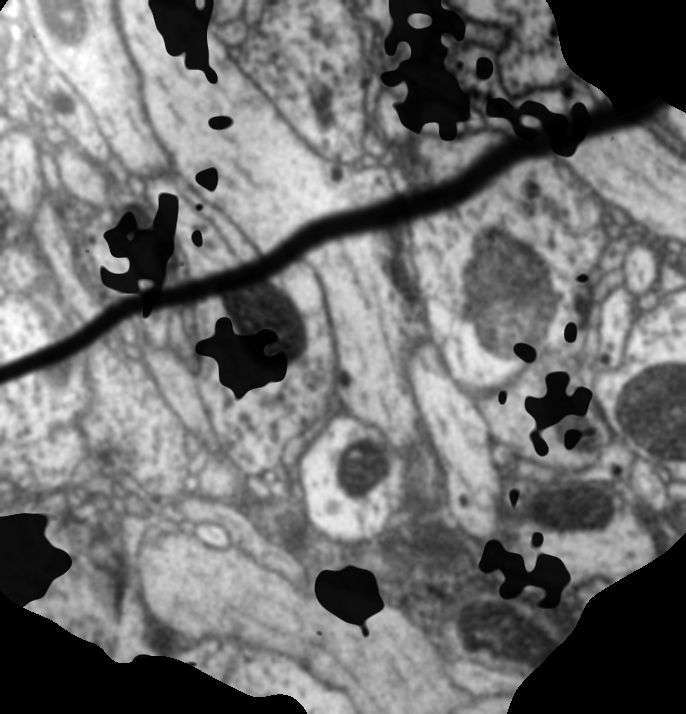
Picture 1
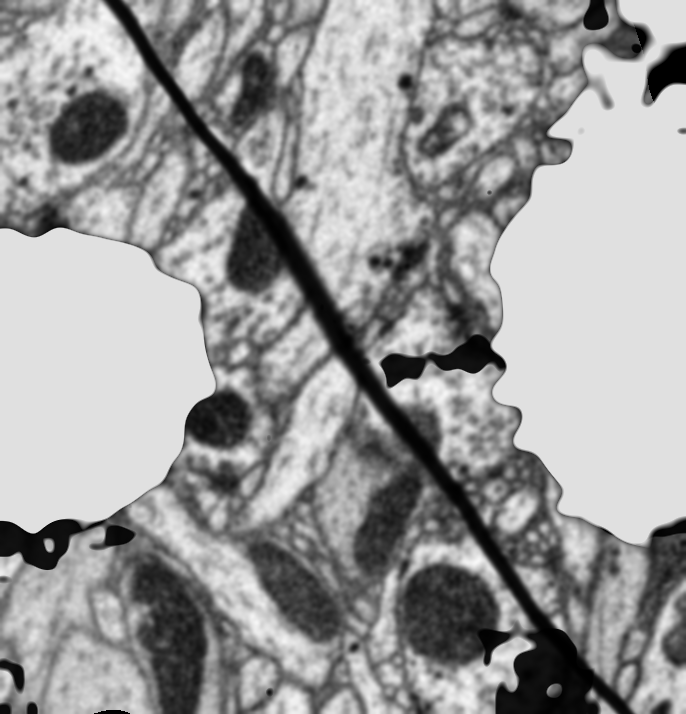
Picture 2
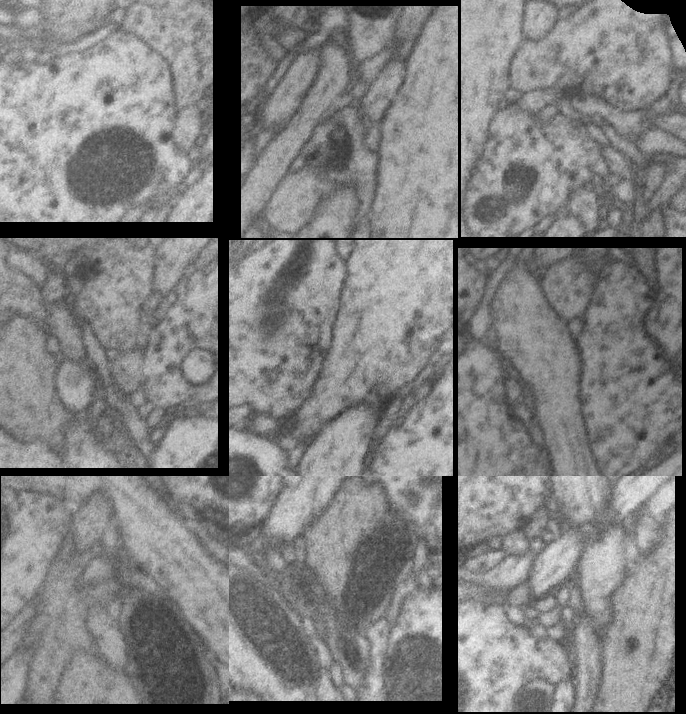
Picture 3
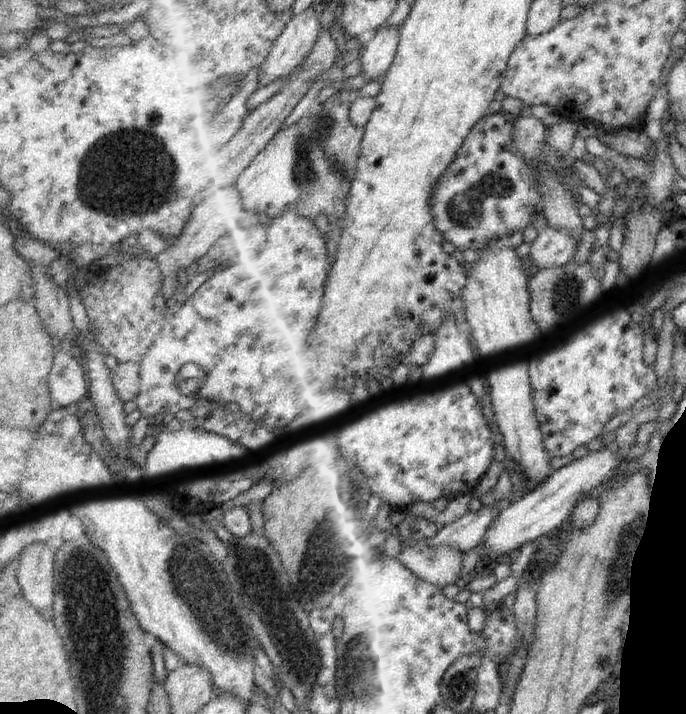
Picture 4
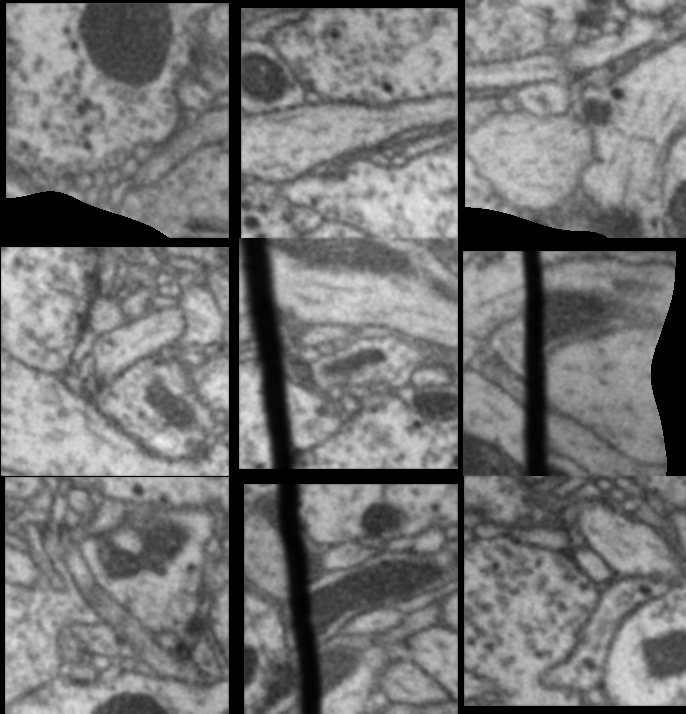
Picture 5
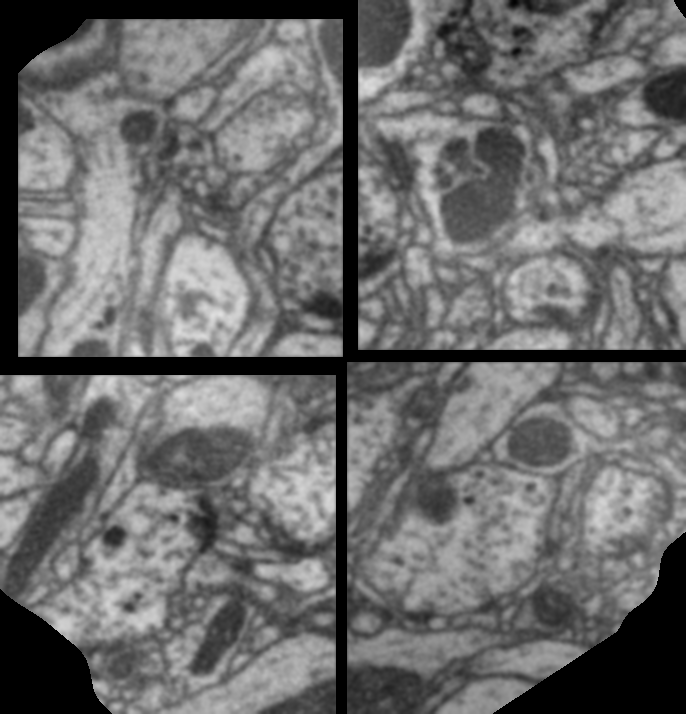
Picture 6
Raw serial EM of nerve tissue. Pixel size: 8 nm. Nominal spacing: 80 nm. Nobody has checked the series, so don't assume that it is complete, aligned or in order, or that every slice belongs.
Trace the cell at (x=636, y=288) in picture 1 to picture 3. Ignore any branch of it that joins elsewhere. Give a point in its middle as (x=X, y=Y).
(x=556, y=563)

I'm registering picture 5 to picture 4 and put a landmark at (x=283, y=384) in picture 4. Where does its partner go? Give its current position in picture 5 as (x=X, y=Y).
(x=562, y=591)

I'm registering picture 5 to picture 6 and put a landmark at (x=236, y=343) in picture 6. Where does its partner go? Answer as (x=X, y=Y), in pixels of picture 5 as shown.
(x=663, y=589)

